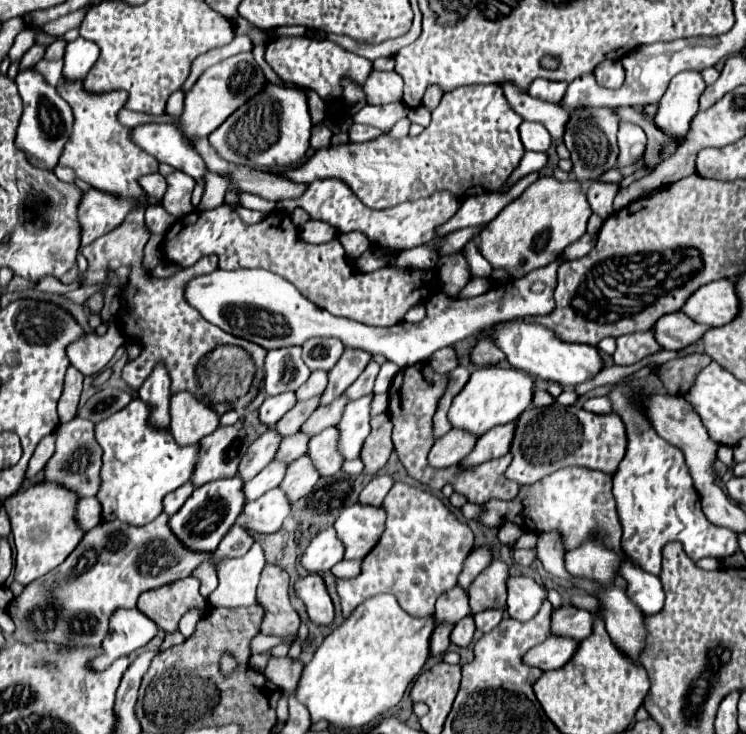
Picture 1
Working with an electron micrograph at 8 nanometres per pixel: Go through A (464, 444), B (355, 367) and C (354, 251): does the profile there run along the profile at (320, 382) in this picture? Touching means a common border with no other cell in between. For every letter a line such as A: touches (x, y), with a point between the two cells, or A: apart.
A: apart
B: touches (326, 384)
C: apart

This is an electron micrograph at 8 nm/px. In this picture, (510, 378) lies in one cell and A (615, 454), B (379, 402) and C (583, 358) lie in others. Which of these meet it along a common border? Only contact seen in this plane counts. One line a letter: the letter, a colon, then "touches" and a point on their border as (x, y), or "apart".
A: touches (522, 412)
B: apart
C: touches (523, 371)

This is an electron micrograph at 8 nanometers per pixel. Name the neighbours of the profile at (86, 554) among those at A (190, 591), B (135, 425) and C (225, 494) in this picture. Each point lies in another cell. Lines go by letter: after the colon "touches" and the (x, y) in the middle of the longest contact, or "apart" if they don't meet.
A: touches (159, 587)
B: touches (120, 520)
C: touches (182, 544)

